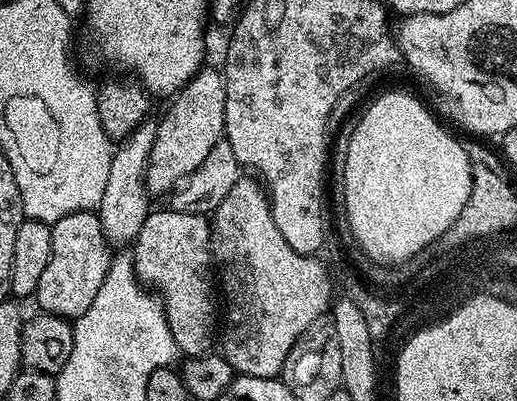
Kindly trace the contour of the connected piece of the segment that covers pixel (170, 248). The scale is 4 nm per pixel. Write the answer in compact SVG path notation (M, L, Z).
M164 206L161 212L149 211L130 251L132 251L133 268L131 271L136 279L149 289L160 288L158 296L164 305L166 322L170 326L170 334L174 334L177 349L188 358L205 355L211 349L208 347L211 346L212 339L215 336L217 339L218 336L218 288L214 283L212 226L209 217L199 212L174 210L170 206Z

